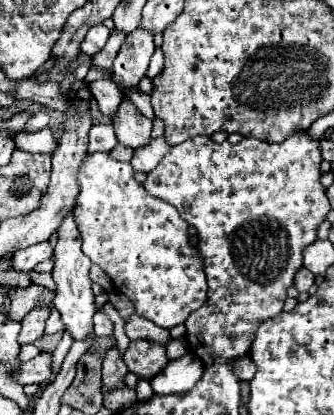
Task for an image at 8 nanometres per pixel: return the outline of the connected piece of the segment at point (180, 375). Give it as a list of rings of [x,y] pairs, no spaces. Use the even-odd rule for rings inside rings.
[[[187,353],[167,363],[167,367],[151,379],[151,387],[157,395],[181,395],[195,387],[203,377],[205,365],[195,353]]]

